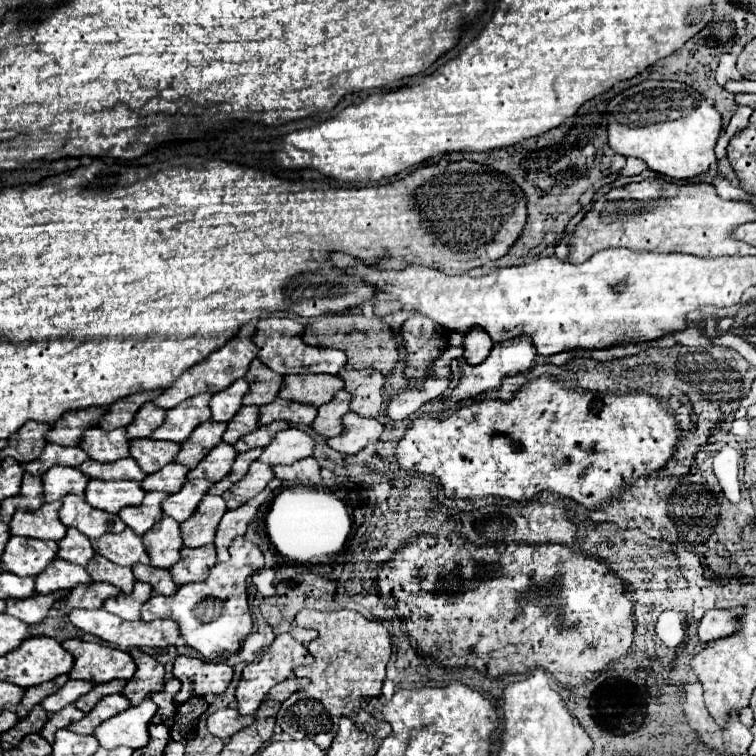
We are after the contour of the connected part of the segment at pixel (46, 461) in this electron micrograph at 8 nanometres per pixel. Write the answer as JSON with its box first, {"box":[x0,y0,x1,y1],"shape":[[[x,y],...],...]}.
{"box":[23,444,89,476],"shape":[[[47,444],[43,454],[37,460],[27,462],[23,468],[33,476],[43,476],[55,464],[59,464],[59,466],[81,466],[81,462],[85,462],[85,460],[89,460],[89,454],[81,446],[67,448],[67,446]]]}

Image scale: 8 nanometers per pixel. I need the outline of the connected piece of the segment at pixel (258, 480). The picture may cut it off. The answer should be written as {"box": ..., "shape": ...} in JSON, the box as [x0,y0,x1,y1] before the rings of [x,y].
{"box":[225,460,275,510],"shape":[[[255,460],[251,466],[249,466],[249,472],[243,476],[243,480],[235,482],[225,494],[225,502],[227,502],[227,508],[233,510],[233,508],[239,508],[243,506],[245,502],[249,502],[251,498],[255,498],[257,494],[261,494],[261,490],[265,490],[265,486],[275,478],[273,470],[269,464],[263,464],[259,460]]]}

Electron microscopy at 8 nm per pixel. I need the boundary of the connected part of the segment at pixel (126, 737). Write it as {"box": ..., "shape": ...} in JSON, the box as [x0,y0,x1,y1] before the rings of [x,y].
{"box":[93,698,157,750],"shape":[[[145,698],[139,706],[129,706],[129,710],[119,712],[117,716],[99,724],[93,734],[101,748],[111,750],[117,746],[129,746],[137,750],[149,742],[149,724],[155,712],[157,706],[153,700]]]}

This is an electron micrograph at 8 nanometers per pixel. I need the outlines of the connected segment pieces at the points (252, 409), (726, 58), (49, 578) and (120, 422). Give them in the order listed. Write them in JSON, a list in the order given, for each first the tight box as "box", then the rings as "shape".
[{"box":[223,406,259,444],"shape":[[[243,406],[235,414],[235,418],[227,424],[227,432],[223,434],[223,440],[229,444],[235,444],[241,436],[255,432],[259,428],[257,416],[259,416],[259,406]]]},{"box":[715,54,743,86],"shape":[[[723,54],[721,56],[721,62],[719,62],[717,72],[715,72],[715,80],[719,86],[725,86],[729,80],[741,80],[743,78],[735,68],[735,60],[737,60],[735,54]]]},{"box":[35,558,93,594],"shape":[[[57,558],[51,562],[51,566],[47,566],[45,572],[41,572],[35,578],[35,590],[37,594],[49,594],[57,590],[71,590],[77,584],[91,584],[91,582],[93,578],[85,568]]]},{"box":[99,390,163,430],"shape":[[[145,390],[145,392],[137,392],[129,398],[119,400],[117,404],[113,404],[107,414],[101,418],[99,426],[105,430],[113,430],[113,428],[123,428],[129,426],[137,414],[137,410],[145,404],[145,402],[153,402],[157,396],[161,396],[163,390]]]}]

